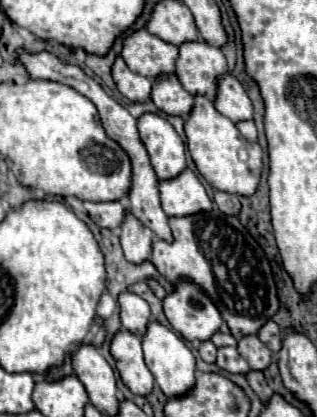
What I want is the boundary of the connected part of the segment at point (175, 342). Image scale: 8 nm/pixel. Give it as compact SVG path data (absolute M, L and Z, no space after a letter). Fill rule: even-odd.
M152 321L148 325L146 335L142 337L142 347L144 347L146 365L168 399L172 399L172 395L184 395L184 391L188 391L188 387L196 383L196 359L192 351L186 347L186 343L168 327Z

